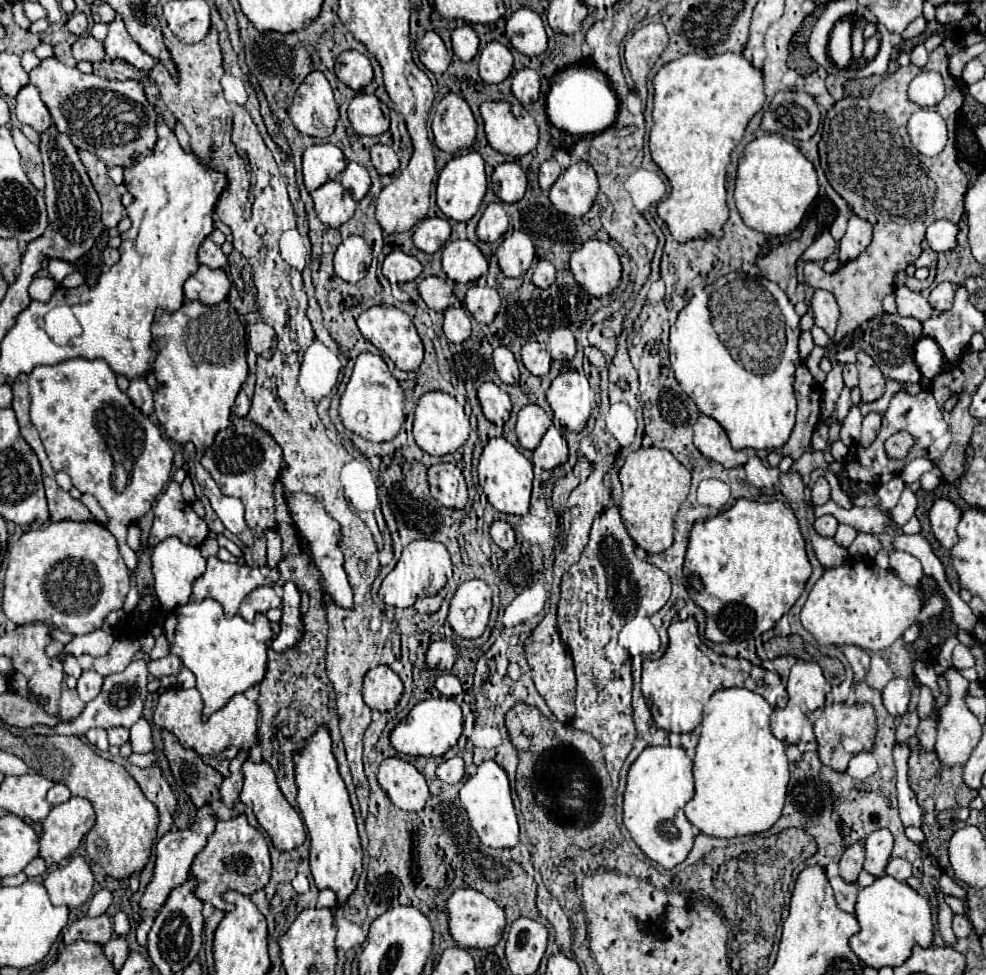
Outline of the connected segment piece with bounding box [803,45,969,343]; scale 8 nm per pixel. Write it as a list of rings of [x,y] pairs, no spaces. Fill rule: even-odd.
[[[939,45],[931,55],[925,65],[927,71],[939,71],[947,83],[947,95],[941,101],[941,117],[946,119],[948,129],[948,140],[945,148],[937,157],[925,157],[919,155],[917,149],[907,139],[907,129],[905,123],[911,117],[911,113],[917,111],[917,105],[907,99],[907,85],[909,81],[921,71],[915,65],[899,67],[893,75],[883,79],[869,97],[845,97],[837,101],[827,117],[829,117],[829,139],[827,139],[827,155],[829,155],[829,169],[827,169],[827,181],[831,187],[849,203],[849,207],[855,211],[855,215],[863,215],[863,219],[873,223],[873,241],[869,247],[855,259],[839,267],[835,273],[825,273],[817,263],[807,263],[805,265],[805,283],[811,285],[813,289],[825,289],[831,291],[837,299],[839,305],[839,321],[837,321],[837,333],[833,337],[833,343],[839,343],[847,333],[853,333],[859,325],[871,321],[873,317],[881,315],[881,301],[895,291],[893,285],[893,275],[901,269],[905,269],[909,263],[913,263],[921,255],[921,241],[925,239],[925,229],[935,223],[937,219],[947,219],[957,223],[963,215],[963,197],[967,191],[967,177],[957,165],[957,150],[955,147],[955,134],[958,111],[964,102],[964,94],[961,93],[957,81],[951,77],[949,69],[949,59],[945,53],[945,47]]]

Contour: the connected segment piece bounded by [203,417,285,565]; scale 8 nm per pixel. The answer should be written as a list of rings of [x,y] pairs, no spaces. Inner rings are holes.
[[[231,417],[231,419],[233,419],[231,425],[215,437],[213,447],[203,457],[203,465],[225,495],[243,501],[247,525],[255,535],[255,545],[245,551],[249,557],[247,563],[265,565],[265,531],[277,527],[275,483],[281,477],[281,471],[285,469],[283,451],[265,429],[261,429],[247,417]]]

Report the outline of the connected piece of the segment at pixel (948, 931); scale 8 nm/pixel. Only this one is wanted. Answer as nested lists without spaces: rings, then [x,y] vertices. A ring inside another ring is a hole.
[[[937,889],[937,901],[939,901],[939,931],[945,939],[947,945],[955,945],[955,935],[953,935],[953,929],[951,929],[951,917],[953,917],[953,911],[949,909],[949,905],[945,903],[943,899],[943,891]]]

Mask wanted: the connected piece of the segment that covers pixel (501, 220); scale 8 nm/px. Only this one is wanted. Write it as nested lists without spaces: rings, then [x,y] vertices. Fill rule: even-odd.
[[[491,203],[479,219],[477,237],[483,243],[493,243],[507,231],[507,227],[509,227],[509,221],[507,221],[505,209],[501,207],[501,203]]]

